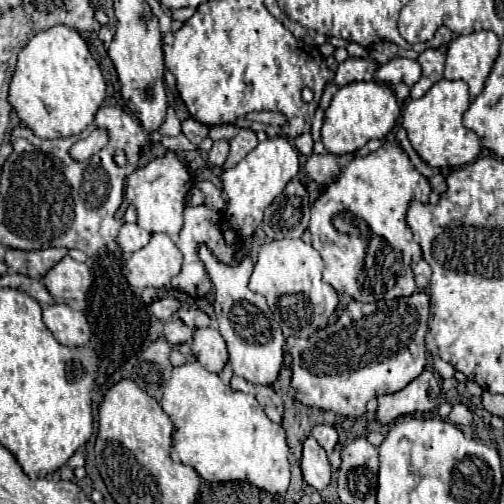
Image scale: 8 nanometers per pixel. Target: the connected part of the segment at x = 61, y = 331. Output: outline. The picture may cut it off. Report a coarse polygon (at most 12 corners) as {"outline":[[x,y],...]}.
{"outline":[[67,303],[43,307],[43,321],[67,347],[87,345],[87,317]]}

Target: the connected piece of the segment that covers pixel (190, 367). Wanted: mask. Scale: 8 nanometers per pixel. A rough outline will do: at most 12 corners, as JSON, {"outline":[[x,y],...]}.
{"outline":[[197,361],[159,403],[171,451],[209,483],[273,495],[291,473],[285,429]]}

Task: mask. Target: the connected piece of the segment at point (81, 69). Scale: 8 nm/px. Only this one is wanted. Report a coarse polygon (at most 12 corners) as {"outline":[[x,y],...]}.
{"outline":[[67,25],[19,53],[9,101],[37,137],[81,133],[105,99]]}

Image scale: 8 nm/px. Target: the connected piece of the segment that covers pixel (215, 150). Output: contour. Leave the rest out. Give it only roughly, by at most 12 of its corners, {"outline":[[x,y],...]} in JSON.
{"outline":[[215,141],[207,163],[221,167],[229,155],[229,141]]}

